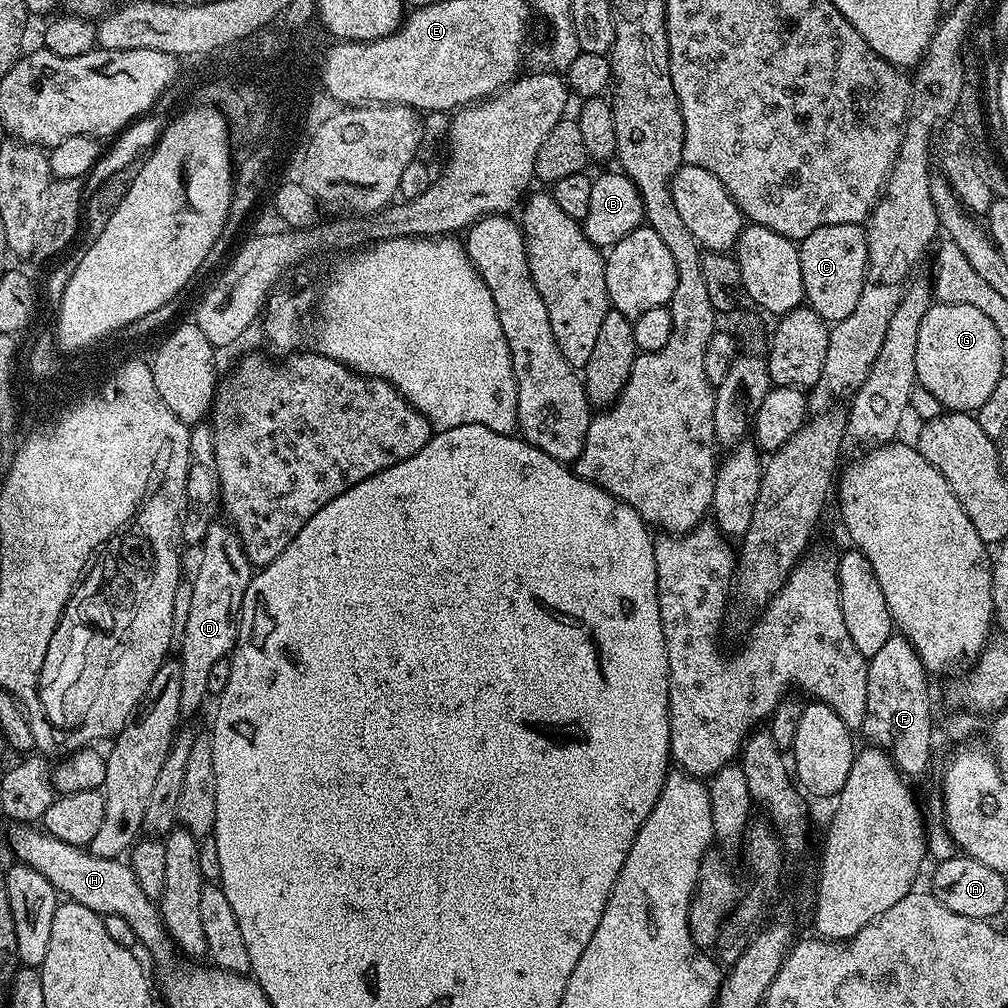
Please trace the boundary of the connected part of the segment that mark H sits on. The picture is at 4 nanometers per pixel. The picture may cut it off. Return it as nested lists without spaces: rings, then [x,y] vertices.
[[[12,822],[7,826],[8,844],[16,855],[15,859],[42,874],[42,878],[53,884],[61,897],[73,904],[86,906],[103,917],[126,918],[126,922],[130,922],[130,928],[134,930],[139,947],[152,948],[156,956],[167,954],[170,941],[164,931],[157,901],[146,896],[128,862],[120,858],[98,858],[87,848],[70,846],[30,824]]]

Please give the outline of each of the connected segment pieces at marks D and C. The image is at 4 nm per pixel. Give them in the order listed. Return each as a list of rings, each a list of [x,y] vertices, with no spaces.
[[[212,523],[210,530],[206,530],[198,551],[200,565],[196,568],[196,574],[191,577],[193,597],[190,614],[187,615],[185,636],[180,638],[178,645],[178,659],[182,670],[180,715],[184,718],[194,715],[203,706],[204,699],[209,699],[208,683],[214,662],[228,656],[236,647],[242,598],[254,575],[254,565],[249,562],[236,529],[227,523]]]
[[[835,224],[814,230],[799,241],[805,301],[826,322],[845,320],[862,298],[868,265],[868,233],[858,224]]]

